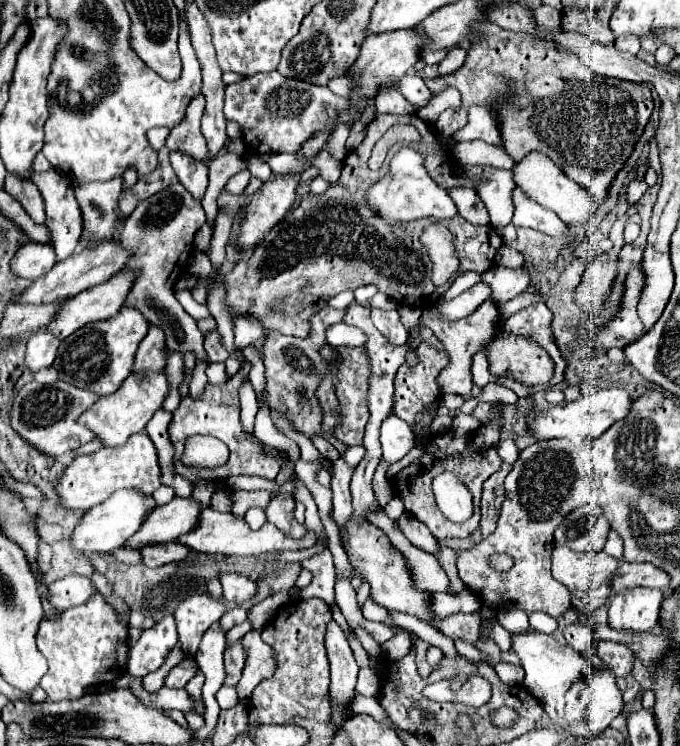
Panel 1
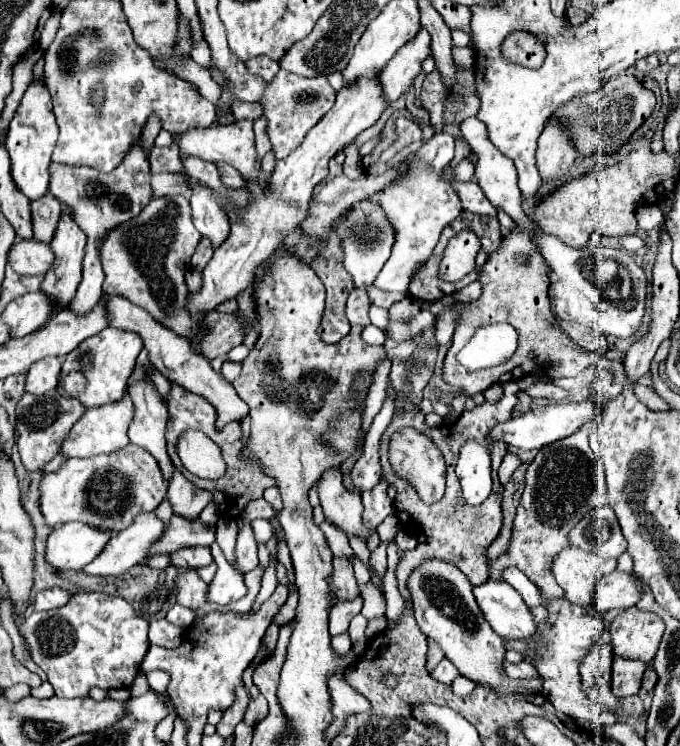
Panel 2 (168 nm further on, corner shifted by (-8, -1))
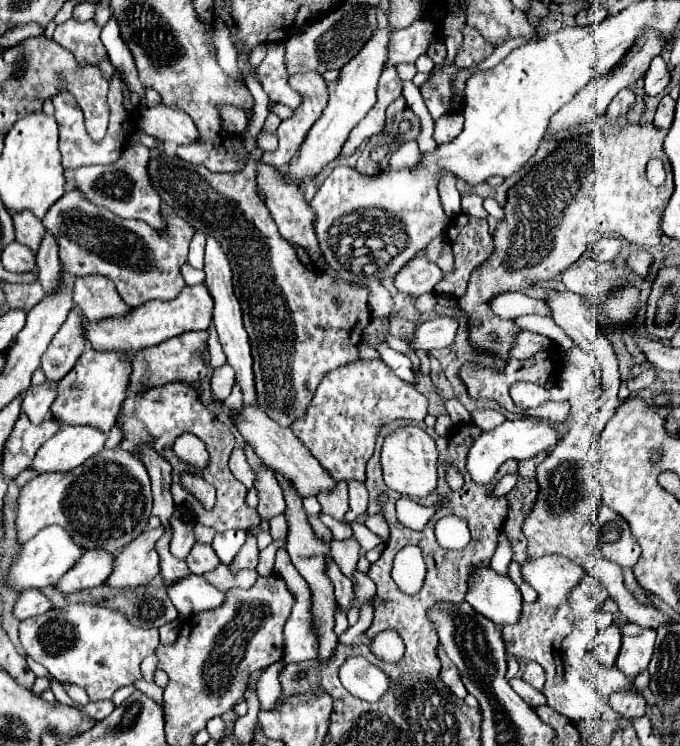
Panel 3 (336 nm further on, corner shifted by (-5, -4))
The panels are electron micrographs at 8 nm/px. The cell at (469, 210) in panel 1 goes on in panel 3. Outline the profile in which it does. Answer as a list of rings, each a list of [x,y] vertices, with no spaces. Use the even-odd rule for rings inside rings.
[[[463,195],[461,197],[461,209],[473,217],[487,217],[487,211],[483,209],[483,199],[477,195]]]

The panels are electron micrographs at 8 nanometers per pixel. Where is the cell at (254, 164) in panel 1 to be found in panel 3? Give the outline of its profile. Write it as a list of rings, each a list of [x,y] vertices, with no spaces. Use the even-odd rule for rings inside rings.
[[[264,133],[257,139],[257,145],[263,149],[264,153],[274,151],[278,146],[276,133]]]

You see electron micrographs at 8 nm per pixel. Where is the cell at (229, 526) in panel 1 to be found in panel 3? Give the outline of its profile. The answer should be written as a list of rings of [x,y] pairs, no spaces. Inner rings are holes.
[[[163,527],[147,529],[121,549],[113,561],[113,573],[107,577],[107,585],[115,589],[147,585],[159,573],[159,555],[155,541],[163,535]]]

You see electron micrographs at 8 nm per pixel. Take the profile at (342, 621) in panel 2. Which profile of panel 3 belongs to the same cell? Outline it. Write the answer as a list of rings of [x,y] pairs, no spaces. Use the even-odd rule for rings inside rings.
[[[329,559],[327,573],[329,573],[329,581],[333,581],[337,603],[343,607],[343,611],[349,611],[349,605],[353,603],[353,581],[349,577],[345,577],[341,573],[341,569],[337,569],[337,565],[333,565],[331,559]]]

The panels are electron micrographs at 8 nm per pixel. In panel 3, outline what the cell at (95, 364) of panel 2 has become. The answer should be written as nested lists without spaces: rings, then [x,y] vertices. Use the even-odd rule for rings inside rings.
[[[87,349],[79,357],[77,365],[57,385],[57,397],[51,405],[53,419],[57,419],[61,425],[91,425],[103,433],[109,433],[109,429],[115,425],[123,399],[127,397],[129,371],[131,367],[127,355],[119,357],[117,353]]]

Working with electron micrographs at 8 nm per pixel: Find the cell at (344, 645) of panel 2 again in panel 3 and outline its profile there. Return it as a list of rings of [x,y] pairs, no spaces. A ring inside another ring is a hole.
[[[336,604],[334,618],[335,618],[335,626],[334,626],[333,631],[338,637],[342,633],[344,633],[349,627],[348,620],[347,620],[347,614],[342,612],[338,604]]]

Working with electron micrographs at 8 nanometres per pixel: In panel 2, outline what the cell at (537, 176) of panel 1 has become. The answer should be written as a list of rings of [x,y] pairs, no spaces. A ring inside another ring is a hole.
[[[548,122],[538,138],[536,166],[544,182],[566,180],[574,158],[578,156],[572,136],[558,122]]]

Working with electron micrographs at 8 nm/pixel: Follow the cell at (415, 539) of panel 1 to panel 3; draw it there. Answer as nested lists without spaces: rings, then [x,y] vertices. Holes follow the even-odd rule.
[[[477,567],[467,581],[465,601],[499,627],[515,623],[521,615],[521,591],[491,567]]]

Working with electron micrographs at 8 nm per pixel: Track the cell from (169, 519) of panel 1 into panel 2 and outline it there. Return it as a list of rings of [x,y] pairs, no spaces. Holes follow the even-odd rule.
[[[154,512],[138,514],[132,526],[114,536],[102,550],[102,554],[94,558],[88,566],[84,566],[84,572],[92,576],[124,574],[128,568],[144,560],[144,554],[148,554],[148,546],[152,546],[152,542],[160,538],[164,526],[166,524]]]

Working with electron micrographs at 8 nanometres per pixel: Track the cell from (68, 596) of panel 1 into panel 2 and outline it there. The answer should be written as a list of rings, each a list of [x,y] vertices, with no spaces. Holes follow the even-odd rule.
[[[54,586],[54,588],[42,590],[40,594],[36,594],[34,610],[54,610],[54,608],[60,608],[60,606],[68,604],[70,598],[72,598],[72,592]]]

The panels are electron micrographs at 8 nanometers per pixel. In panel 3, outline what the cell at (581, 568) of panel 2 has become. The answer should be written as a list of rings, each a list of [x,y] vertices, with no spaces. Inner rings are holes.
[[[545,555],[531,559],[521,565],[521,575],[527,585],[531,585],[537,591],[535,603],[523,601],[521,619],[513,625],[503,627],[503,639],[507,645],[507,653],[511,655],[537,655],[527,657],[531,661],[541,663],[561,663],[561,643],[563,639],[573,631],[574,616],[572,609],[567,605],[567,593],[581,581],[585,571],[573,563],[571,559],[565,559],[561,555]]]

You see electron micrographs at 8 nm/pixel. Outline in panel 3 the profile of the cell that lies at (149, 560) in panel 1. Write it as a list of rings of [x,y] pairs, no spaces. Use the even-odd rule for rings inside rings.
[[[195,543],[195,547],[191,549],[189,557],[187,557],[187,567],[191,573],[195,575],[203,575],[203,573],[209,573],[213,571],[217,565],[219,565],[219,557],[213,553],[213,547],[211,545],[199,545]]]

